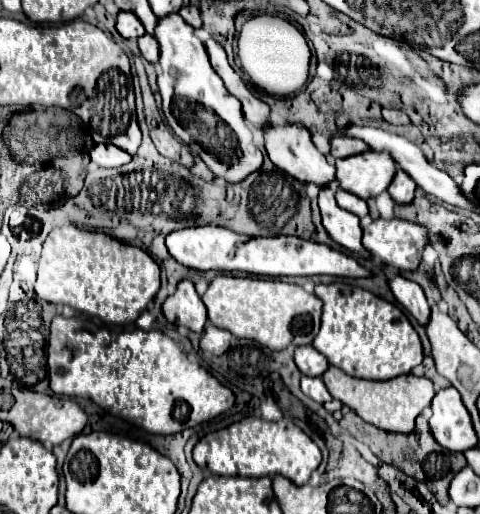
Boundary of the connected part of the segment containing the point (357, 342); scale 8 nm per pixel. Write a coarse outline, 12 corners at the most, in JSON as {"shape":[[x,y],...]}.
{"shape":[[317,285],[313,347],[347,375],[385,381],[423,361],[393,303]]}

